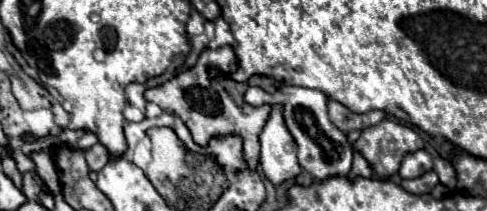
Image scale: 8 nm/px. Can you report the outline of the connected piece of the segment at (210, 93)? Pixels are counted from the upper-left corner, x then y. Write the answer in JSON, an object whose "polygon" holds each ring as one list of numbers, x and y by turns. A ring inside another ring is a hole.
{"polygon":[[221,47,221,49,205,49,199,55,199,61,193,69,173,77,171,81,163,83,161,87,149,89,145,93,145,99,151,103,157,103,161,109,175,113,175,105,179,107,191,107,191,111,181,111,175,113,179,117,185,119,187,129,193,135,193,141,201,147,207,147,211,139,215,137,227,137,227,135,239,135,243,139,243,159,247,163,247,169,257,169,259,165,259,133,263,131,269,113,271,113,271,105,261,105,261,107,253,107,247,105,243,99,243,93,247,91,247,87,257,85,261,87,265,93,273,93,279,83,271,81,269,77,251,77,247,83,235,83,231,81,227,75,231,75,237,69,237,59,231,47],[209,69,219,71,217,77,209,77],[183,87,183,89,179,89]]}

